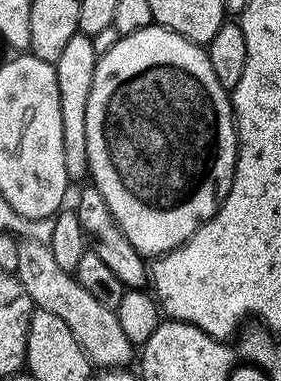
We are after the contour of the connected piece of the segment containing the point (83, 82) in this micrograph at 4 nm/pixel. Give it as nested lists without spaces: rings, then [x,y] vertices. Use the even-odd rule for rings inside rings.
[[[77,34],[65,45],[61,57],[54,64],[57,88],[60,93],[62,136],[65,147],[65,169],[71,181],[87,179],[87,138],[85,137],[85,109],[89,109],[89,89],[93,89],[93,73],[97,69],[99,56],[94,52],[93,39],[89,35]]]

